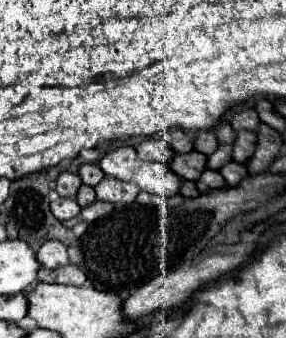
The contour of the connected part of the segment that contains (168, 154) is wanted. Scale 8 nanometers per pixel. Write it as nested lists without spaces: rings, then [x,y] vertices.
[[[148,139],[136,147],[138,157],[142,161],[156,161],[156,163],[170,163],[174,159],[174,151],[162,139]]]

